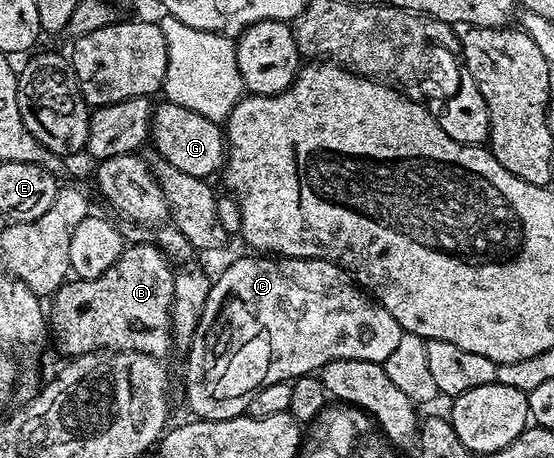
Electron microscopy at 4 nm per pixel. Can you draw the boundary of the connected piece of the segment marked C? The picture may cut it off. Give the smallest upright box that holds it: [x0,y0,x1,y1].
[184,254,405,420]

